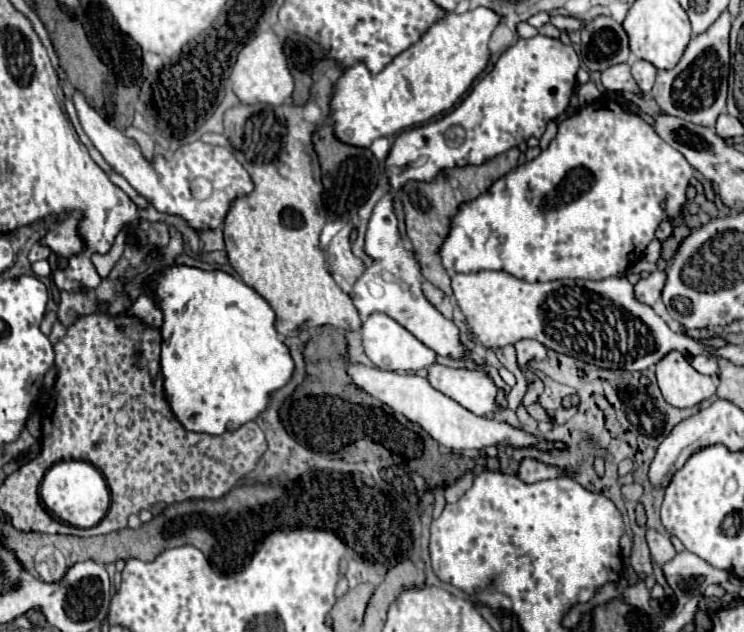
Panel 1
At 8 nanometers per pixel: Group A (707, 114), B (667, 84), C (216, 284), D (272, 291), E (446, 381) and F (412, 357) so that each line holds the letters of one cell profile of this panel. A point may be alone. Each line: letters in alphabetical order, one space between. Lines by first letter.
A B
C
D
E
F

